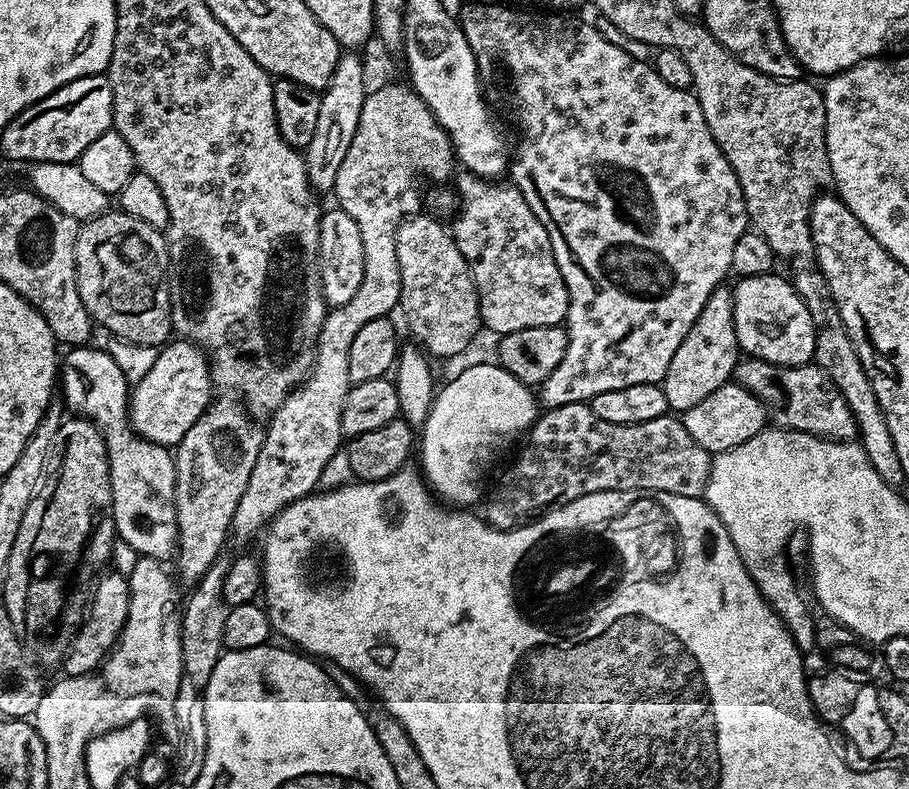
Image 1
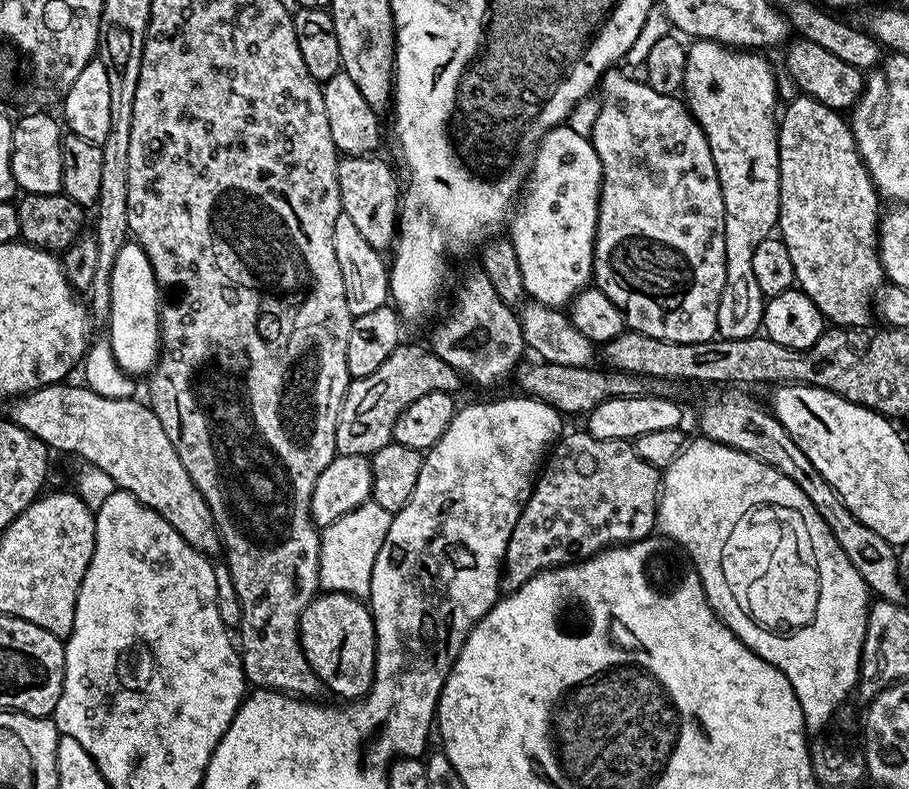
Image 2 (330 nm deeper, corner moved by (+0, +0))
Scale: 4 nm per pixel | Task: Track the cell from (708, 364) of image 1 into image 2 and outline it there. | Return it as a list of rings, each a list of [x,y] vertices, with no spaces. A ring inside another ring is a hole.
[[[693,39],[687,45],[686,78],[682,89],[683,99],[688,105],[688,111],[702,126],[706,138],[710,142],[710,154],[714,154],[714,166],[718,170],[718,182],[722,186],[722,202],[724,203],[724,221],[726,222],[726,286],[722,286],[722,294],[718,302],[717,333],[723,338],[750,338],[761,331],[764,323],[764,306],[766,297],[764,291],[754,279],[754,250],[758,250],[758,242],[777,231],[780,222],[780,142],[778,139],[778,108],[776,112],[776,76],[772,68],[763,60],[763,55],[752,50],[737,50],[727,43],[718,40]]]

